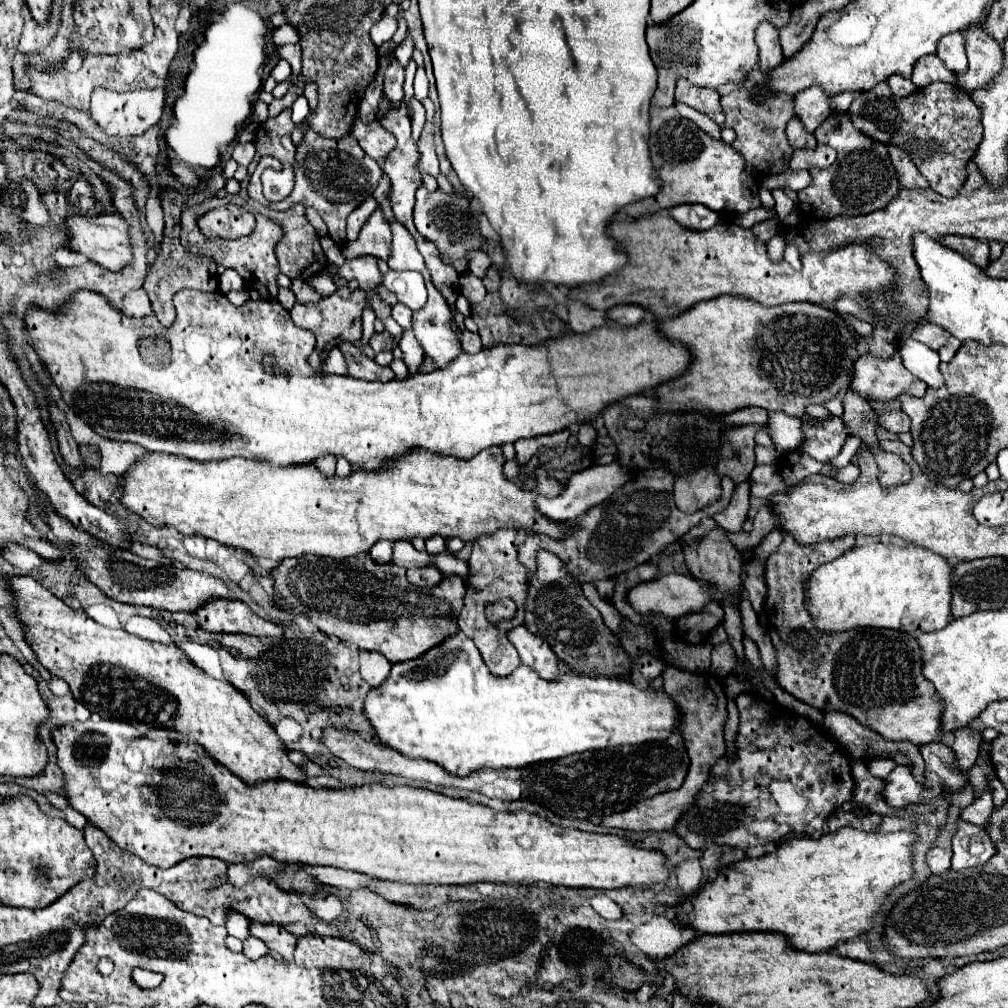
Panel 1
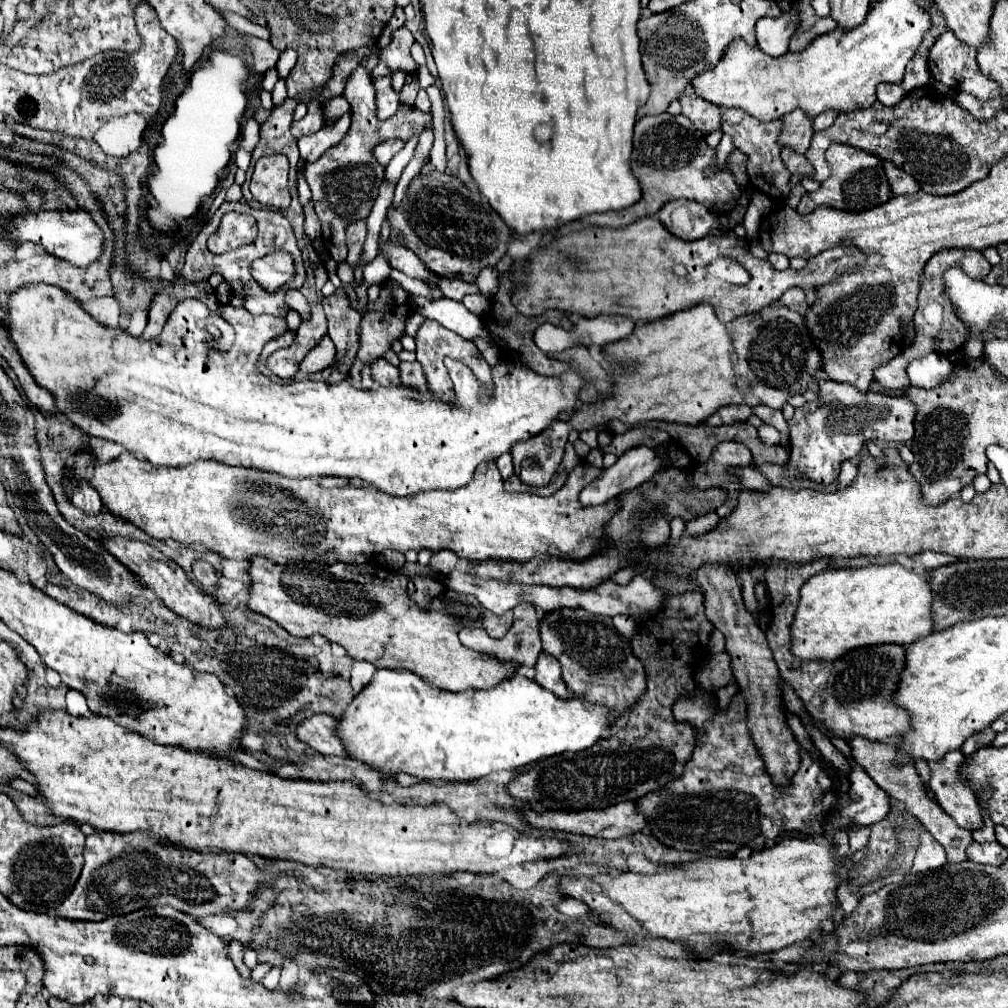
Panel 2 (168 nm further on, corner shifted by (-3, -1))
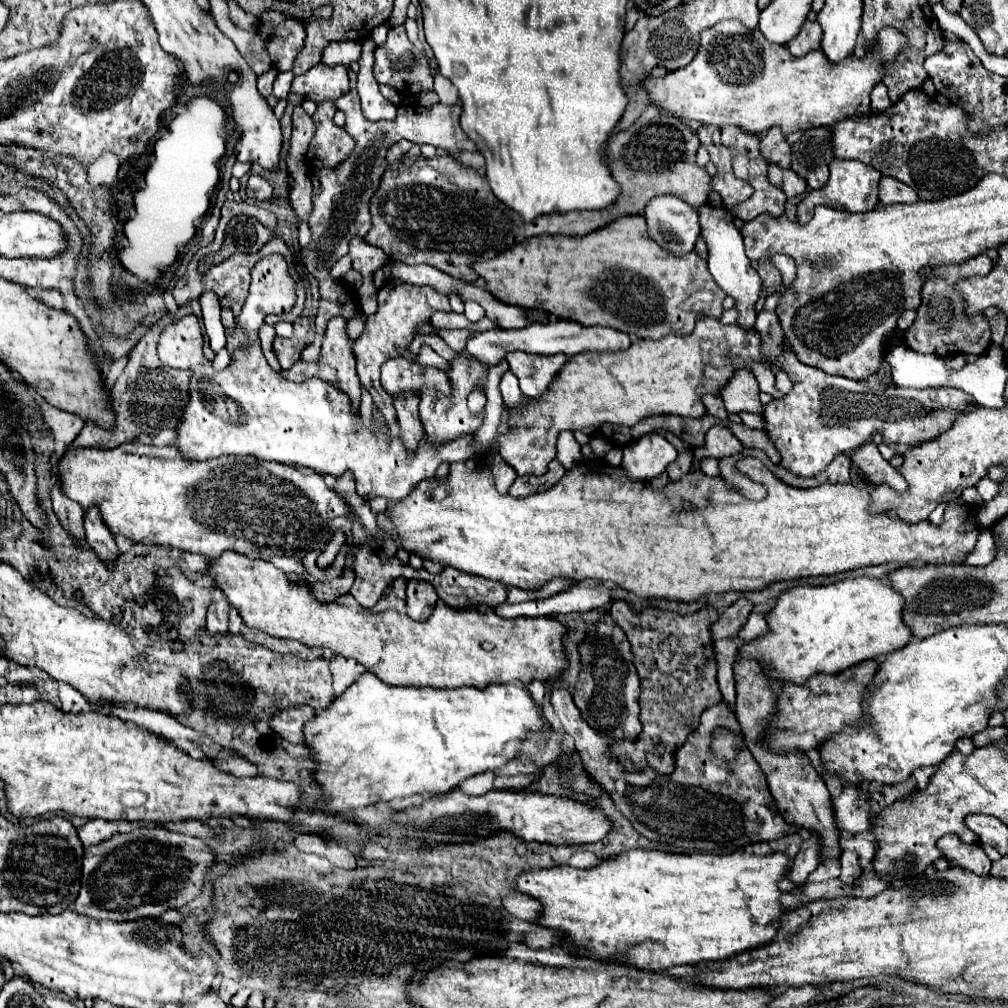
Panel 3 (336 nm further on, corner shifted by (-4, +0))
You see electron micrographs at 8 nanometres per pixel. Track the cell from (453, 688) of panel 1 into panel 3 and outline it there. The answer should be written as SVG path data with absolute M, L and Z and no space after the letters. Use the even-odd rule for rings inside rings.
M364 672L360 674L352 686L348 686L338 698L334 698L334 702L324 708L320 714L316 714L312 720L308 720L304 724L304 744L310 748L314 762L318 764L314 770L314 780L322 790L322 798L316 802L314 808L308 808L310 812L324 812L324 814L346 814L352 812L354 808L364 808L370 804L376 804L380 800L390 802L394 798L406 798L406 796L414 796L414 794L446 794L452 788L460 786L466 778L480 774L480 772L488 772L488 770L496 770L500 766L504 766L508 760L514 758L514 752L518 752L520 742L524 738L524 732L540 732L546 728L546 720L542 718L542 710L540 706L532 700L530 692L518 684L490 684L488 688L480 690L474 686L460 686L460 688L416 688L416 686L390 686L386 682L382 682L380 678L376 678L372 672Z

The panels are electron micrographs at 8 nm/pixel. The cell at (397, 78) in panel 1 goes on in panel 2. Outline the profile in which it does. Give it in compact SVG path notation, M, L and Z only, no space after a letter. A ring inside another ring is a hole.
M389 77L373 79L373 87L377 91L377 117L387 119L393 117L399 107L399 93L393 89Z

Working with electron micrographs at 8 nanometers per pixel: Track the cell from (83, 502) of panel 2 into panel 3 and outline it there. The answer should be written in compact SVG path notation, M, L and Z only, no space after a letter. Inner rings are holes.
M96 506L86 512L84 528L86 528L86 540L88 540L90 548L96 552L100 562L104 562L112 570L116 556L120 556L120 550L114 542L114 536L110 534L110 530L100 520L100 514L98 514Z

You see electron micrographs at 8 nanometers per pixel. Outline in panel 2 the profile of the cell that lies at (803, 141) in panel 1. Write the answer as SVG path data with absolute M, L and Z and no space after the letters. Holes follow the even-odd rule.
M783 149L783 151L781 151L781 157L783 157L783 163L787 165L787 169L789 169L791 173L813 175L811 163L807 161L807 157L805 157L805 155L801 155L801 153L795 153L793 149Z

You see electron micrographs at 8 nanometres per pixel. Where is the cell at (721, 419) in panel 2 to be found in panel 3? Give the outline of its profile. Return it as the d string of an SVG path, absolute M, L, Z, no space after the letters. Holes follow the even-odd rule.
M704 394L704 396L702 396L702 402L704 402L704 406L706 406L706 412L708 412L708 414L712 414L712 416L716 416L716 418L724 420L724 422L728 420L728 412L726 412L724 402L722 402L722 398L720 398L720 396Z

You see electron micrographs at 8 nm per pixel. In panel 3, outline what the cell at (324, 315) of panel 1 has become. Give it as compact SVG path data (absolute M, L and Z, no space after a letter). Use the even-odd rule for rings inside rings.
M336 316L328 322L328 328L326 328L326 336L324 336L324 342L322 342L322 350L320 350L320 362L302 362L298 360L290 370L282 370L280 372L281 376L288 378L292 382L304 382L308 378L320 378L328 384L332 384L334 388L342 390L344 394L348 394L350 398L350 406L352 410L356 412L356 408L360 406L360 380L356 376L356 360L354 360L354 354L352 354L352 344L346 336L346 320Z

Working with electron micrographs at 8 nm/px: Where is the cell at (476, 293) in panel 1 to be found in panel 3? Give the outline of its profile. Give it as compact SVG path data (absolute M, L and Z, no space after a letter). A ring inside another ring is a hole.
M468 300L468 302L466 302L464 316L466 316L470 322L478 322L478 320L482 320L482 318L484 318L484 308L480 308L480 304L478 304L478 302Z

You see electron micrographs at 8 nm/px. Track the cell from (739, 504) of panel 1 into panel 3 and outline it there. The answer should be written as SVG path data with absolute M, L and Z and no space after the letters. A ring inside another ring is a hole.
M714 426L712 430L708 430L704 446L694 450L692 466L694 466L694 470L700 470L698 462L706 456L720 460L724 456L734 456L740 452L742 452L742 444L732 436L732 432L728 432L728 428L724 428L724 426Z

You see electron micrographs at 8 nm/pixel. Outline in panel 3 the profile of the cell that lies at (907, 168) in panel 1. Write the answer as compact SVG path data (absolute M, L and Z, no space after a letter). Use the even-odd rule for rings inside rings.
M884 176L880 180L880 192L878 200L882 206L892 206L892 204L914 204L918 202L918 196L912 188L908 188L900 180L892 180L890 176Z

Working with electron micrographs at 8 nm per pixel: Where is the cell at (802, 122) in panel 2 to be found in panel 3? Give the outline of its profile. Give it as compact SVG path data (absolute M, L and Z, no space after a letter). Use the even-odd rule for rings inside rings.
M770 128L760 140L760 152L768 164L776 164L780 168L790 166L790 144L786 142L780 128Z

